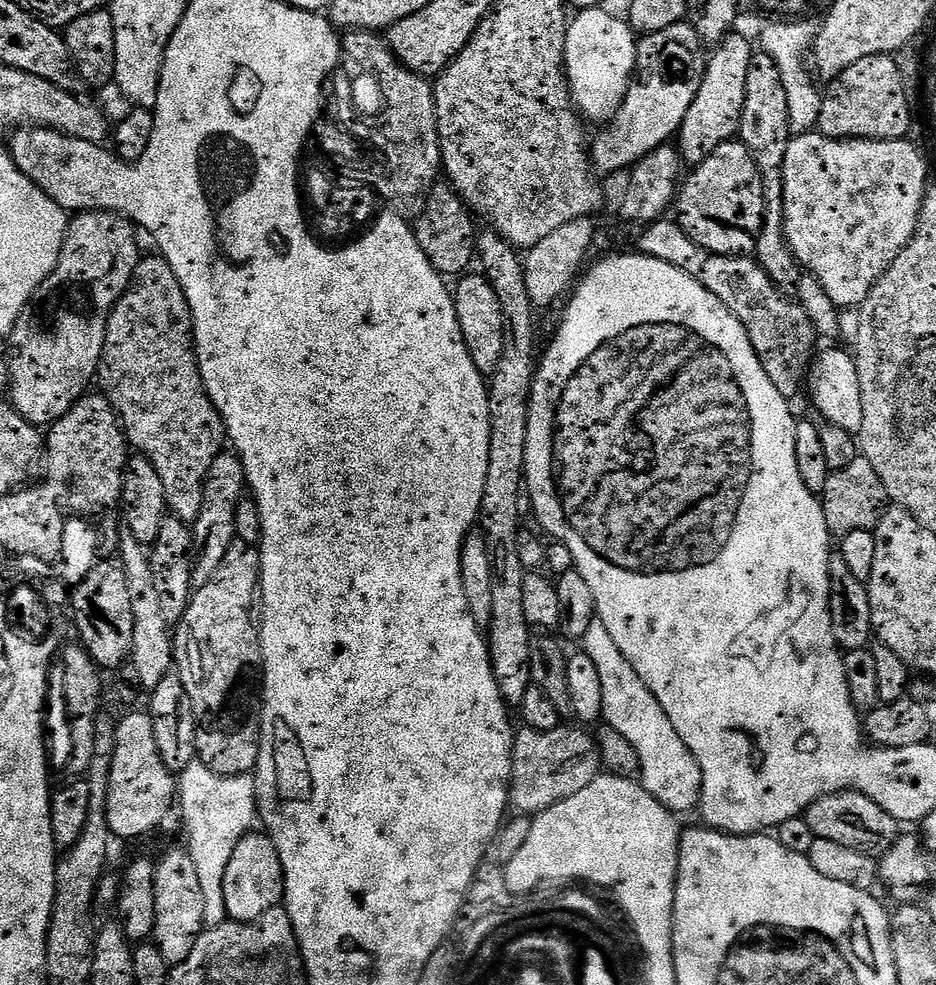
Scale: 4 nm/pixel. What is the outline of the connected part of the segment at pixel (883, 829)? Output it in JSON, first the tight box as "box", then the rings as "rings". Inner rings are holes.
{"box":[806,792,901,853],"rings":[[[834,792],[830,796],[823,796],[808,807],[806,813],[808,828],[811,835],[818,839],[829,839],[839,846],[853,848],[856,851],[875,853],[875,848],[887,850],[896,843],[901,835],[901,825],[882,806],[878,806],[861,792]]]}

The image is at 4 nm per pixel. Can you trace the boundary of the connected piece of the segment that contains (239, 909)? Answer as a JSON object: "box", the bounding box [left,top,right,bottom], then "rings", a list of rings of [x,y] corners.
{"box":[224,835,284,924],"rings":[[[271,835],[243,836],[234,846],[234,854],[226,866],[224,879],[224,901],[226,916],[229,921],[250,924],[262,918],[266,910],[277,907],[284,898],[284,871],[278,850],[274,846]]]}

